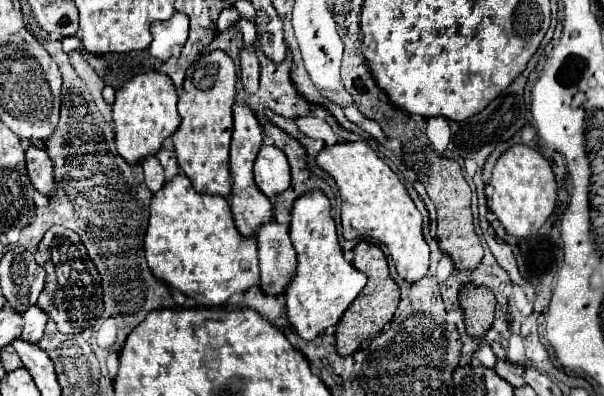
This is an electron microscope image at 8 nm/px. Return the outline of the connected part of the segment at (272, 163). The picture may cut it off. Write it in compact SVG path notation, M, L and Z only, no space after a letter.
M264 145L254 163L254 179L268 199L278 197L286 191L286 187L290 187L290 167L286 155L282 155L278 147Z

